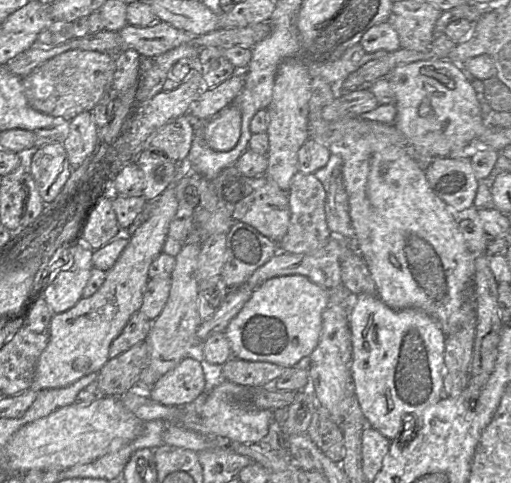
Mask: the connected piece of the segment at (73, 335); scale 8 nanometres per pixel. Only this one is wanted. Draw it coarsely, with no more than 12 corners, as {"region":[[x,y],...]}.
{"region":[[150,201],[101,287],[53,315],[30,389],[69,386],[108,361],[142,305],[178,209]]}

